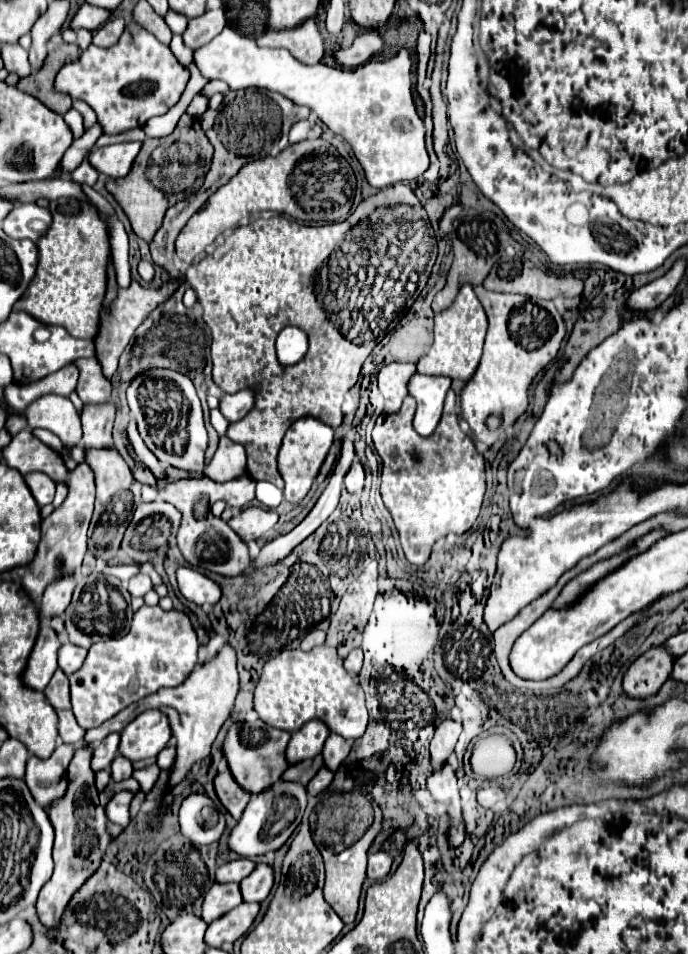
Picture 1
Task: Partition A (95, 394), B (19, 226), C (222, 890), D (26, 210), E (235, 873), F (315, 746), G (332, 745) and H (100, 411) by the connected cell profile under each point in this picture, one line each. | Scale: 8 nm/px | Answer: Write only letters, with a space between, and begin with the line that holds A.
A
B D
C
E
F
G
H

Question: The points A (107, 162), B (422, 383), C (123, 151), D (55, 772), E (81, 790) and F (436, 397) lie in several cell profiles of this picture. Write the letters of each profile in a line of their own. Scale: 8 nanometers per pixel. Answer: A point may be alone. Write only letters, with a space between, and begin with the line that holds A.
A C
B F
D
E

